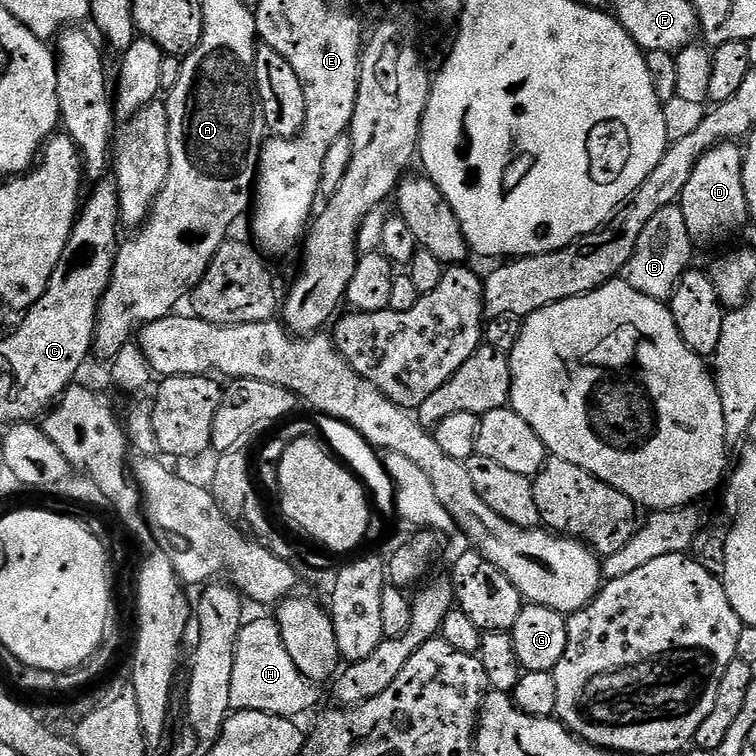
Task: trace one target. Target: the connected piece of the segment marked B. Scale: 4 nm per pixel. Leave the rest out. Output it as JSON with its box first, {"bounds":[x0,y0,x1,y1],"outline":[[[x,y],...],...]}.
{"bounds":[622,203,694,302],"outline":[[[679,203],[666,206],[666,210],[658,210],[650,222],[646,222],[646,230],[642,230],[642,238],[638,238],[638,246],[634,246],[634,254],[630,254],[630,262],[626,262],[622,279],[638,294],[646,294],[650,298],[664,302],[671,297],[678,282],[689,271],[694,245],[690,238],[690,230],[686,230],[686,218],[682,218]]]}

